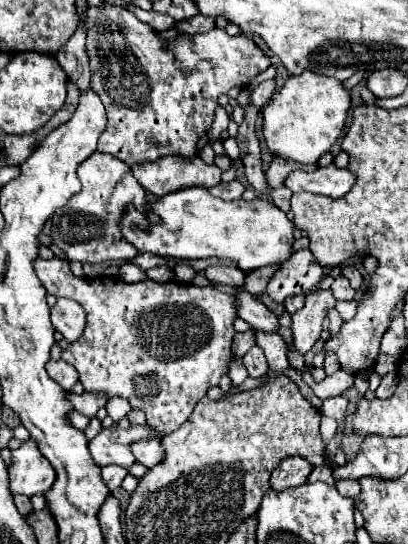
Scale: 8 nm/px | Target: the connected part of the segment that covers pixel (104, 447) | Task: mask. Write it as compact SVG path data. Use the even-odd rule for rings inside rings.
M147 424L145 426L133 426L133 428L119 428L113 426L111 430L101 430L91 442L89 442L89 452L95 460L97 466L107 466L107 464L117 464L123 468L129 468L135 460L131 454L131 442L141 440L141 438L163 438L159 432L151 430Z

